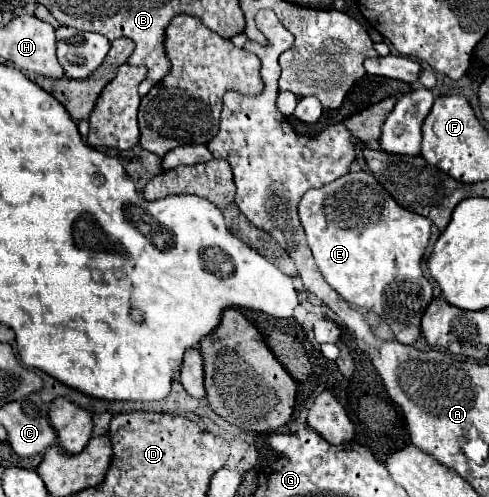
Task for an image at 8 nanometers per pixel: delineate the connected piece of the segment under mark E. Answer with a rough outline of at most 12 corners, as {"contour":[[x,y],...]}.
{"contour":[[369,172],[299,202],[325,280],[421,338],[431,220]]}

